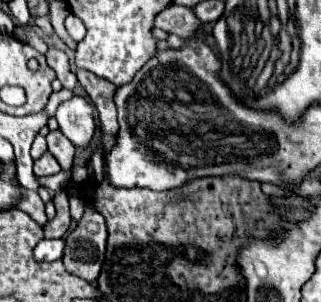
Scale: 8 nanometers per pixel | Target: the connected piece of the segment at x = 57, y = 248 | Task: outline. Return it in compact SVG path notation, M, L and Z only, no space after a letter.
M43 239L35 247L35 259L37 261L55 261L63 257L63 251L65 251L63 239Z

